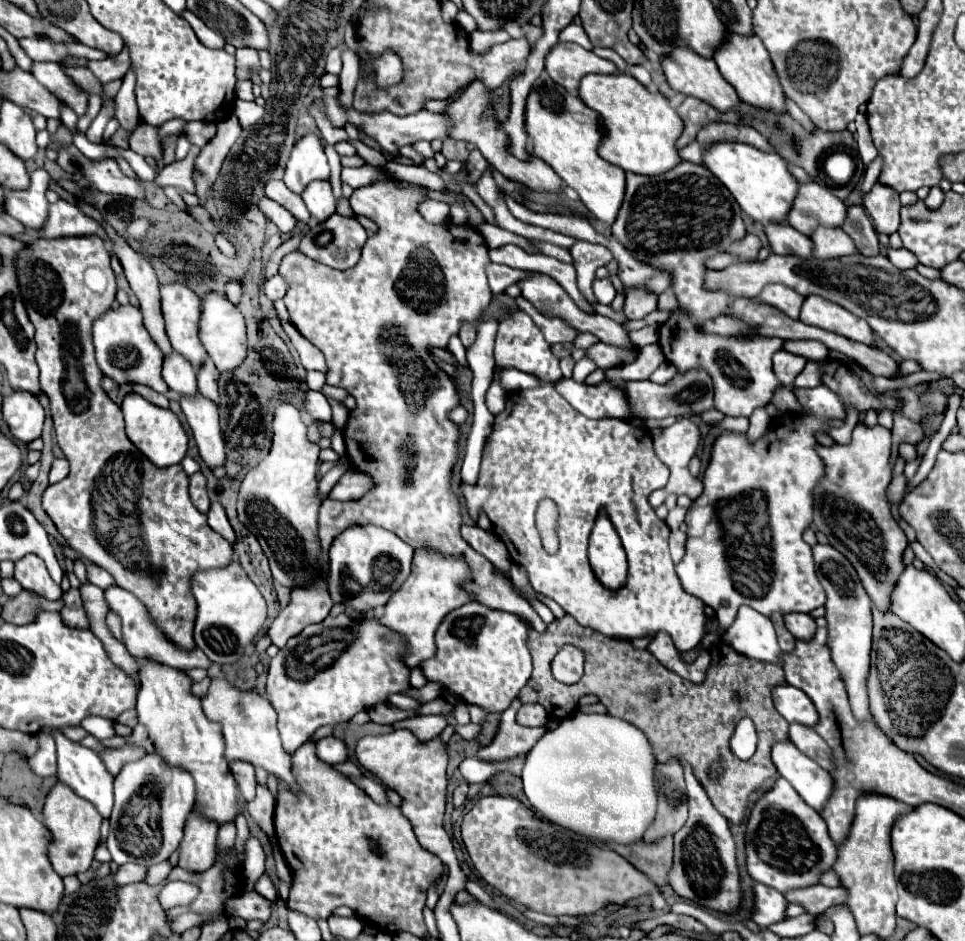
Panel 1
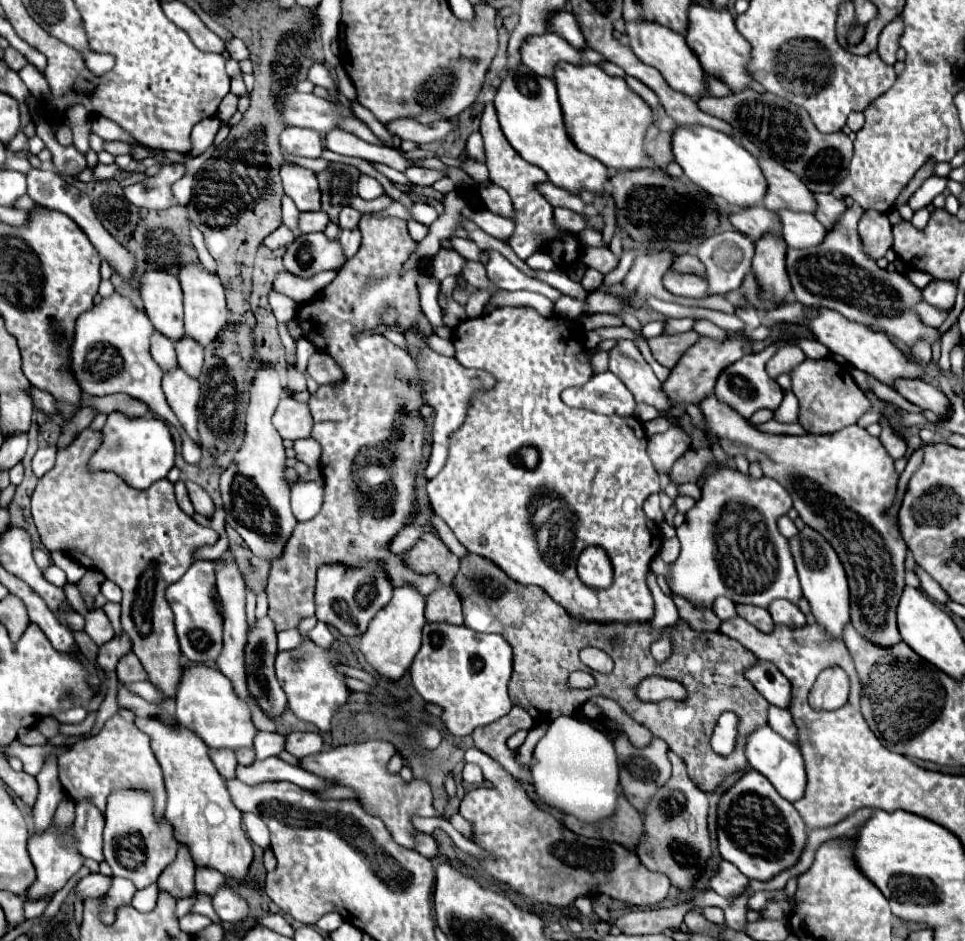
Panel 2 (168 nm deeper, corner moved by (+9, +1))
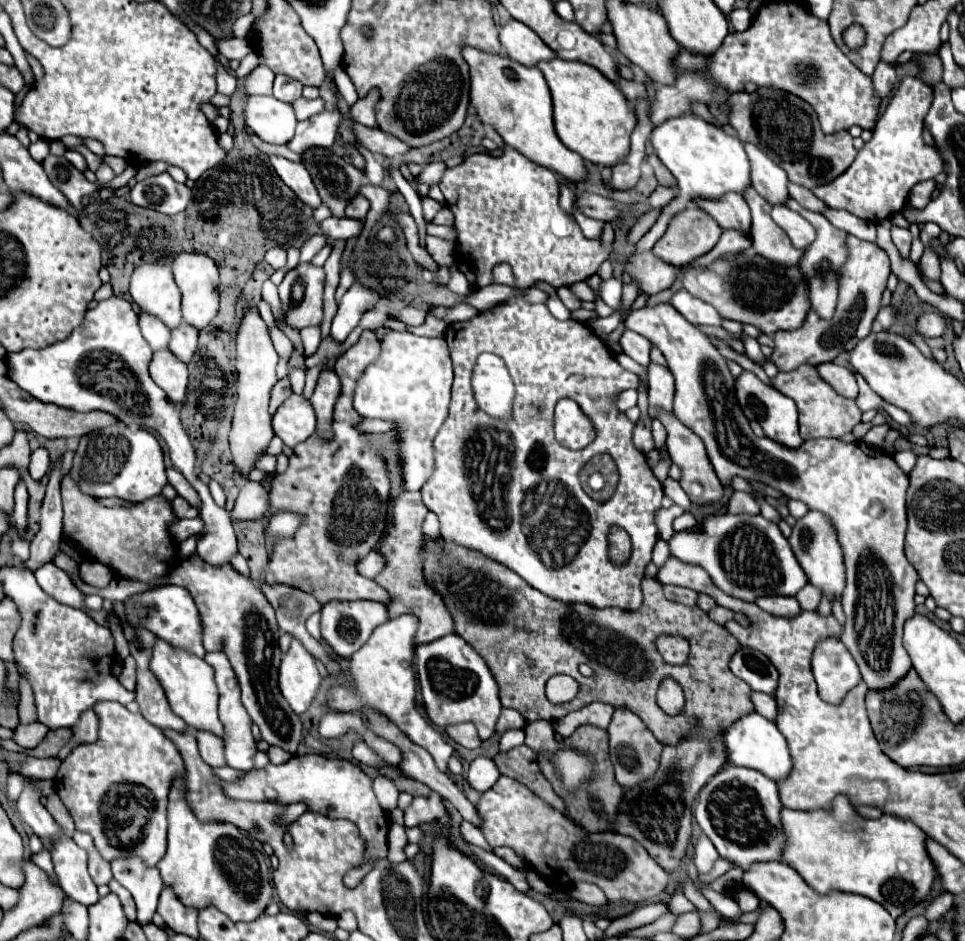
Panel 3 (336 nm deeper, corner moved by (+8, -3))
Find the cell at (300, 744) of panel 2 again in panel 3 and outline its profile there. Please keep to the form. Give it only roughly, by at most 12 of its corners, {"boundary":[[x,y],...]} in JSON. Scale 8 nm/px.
{"boundary":[[270,747],[268,755],[274,765],[286,763],[292,755],[282,747]]}

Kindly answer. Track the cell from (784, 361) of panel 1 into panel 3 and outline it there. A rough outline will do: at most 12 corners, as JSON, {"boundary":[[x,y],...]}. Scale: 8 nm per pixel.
{"boundary":[[848,239],[832,319],[808,311],[758,361],[778,371],[834,361],[872,331],[888,253]]}

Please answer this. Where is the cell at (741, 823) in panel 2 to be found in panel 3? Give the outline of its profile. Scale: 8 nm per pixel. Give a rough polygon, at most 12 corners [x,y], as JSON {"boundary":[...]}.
{"boundary":[[728,765],[694,817],[742,871],[782,861],[778,785]]}

